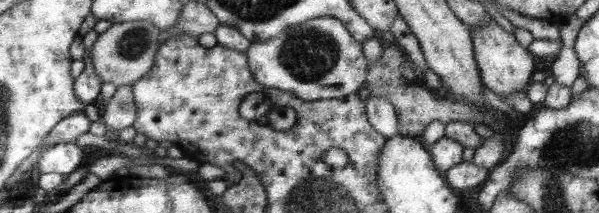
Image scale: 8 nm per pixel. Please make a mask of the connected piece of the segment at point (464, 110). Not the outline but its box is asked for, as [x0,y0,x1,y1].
[365,43,484,138]

